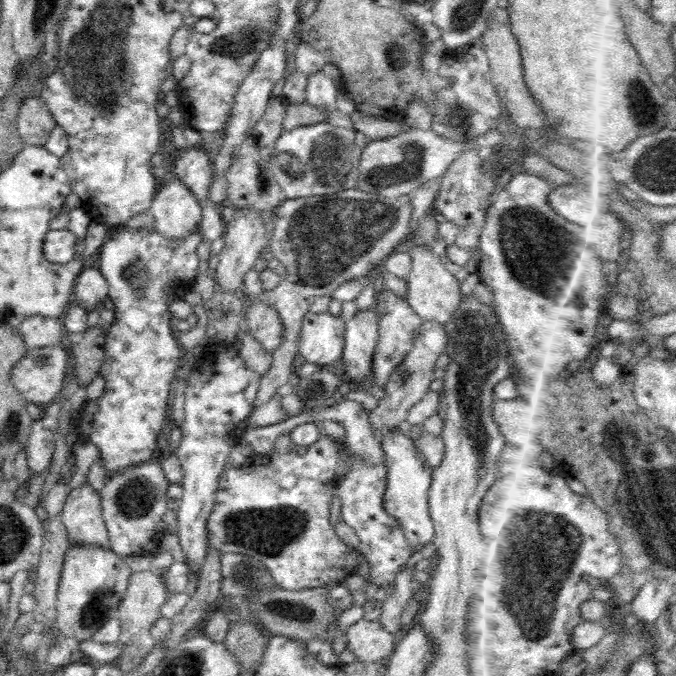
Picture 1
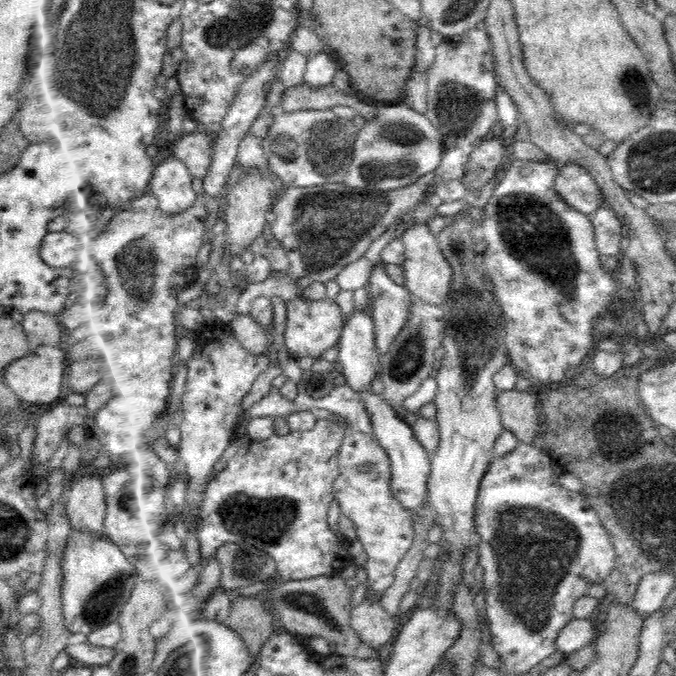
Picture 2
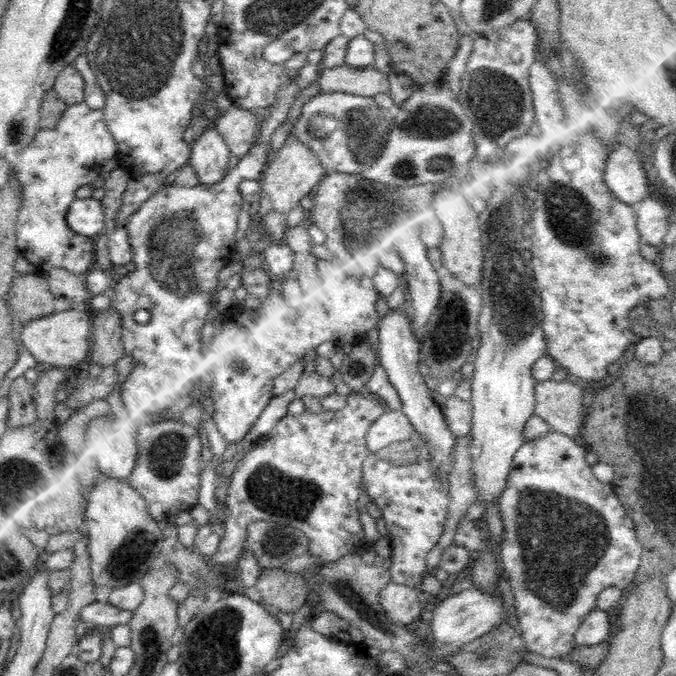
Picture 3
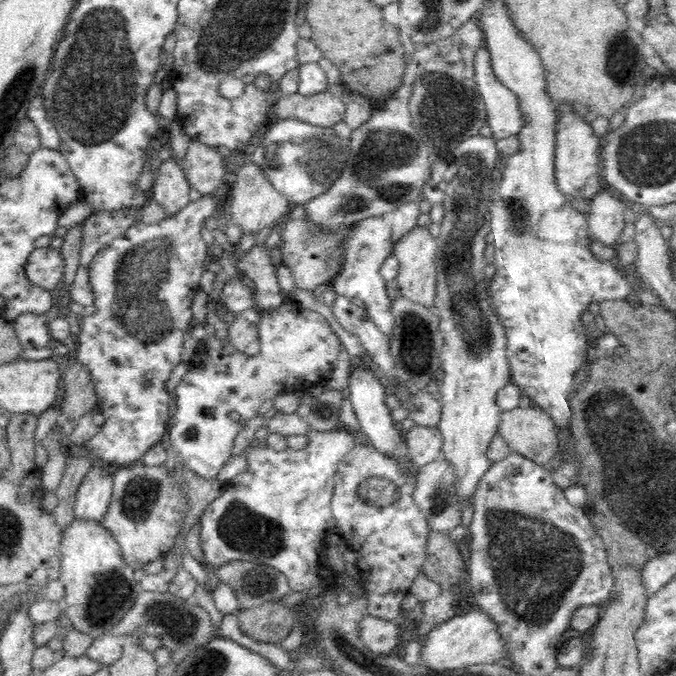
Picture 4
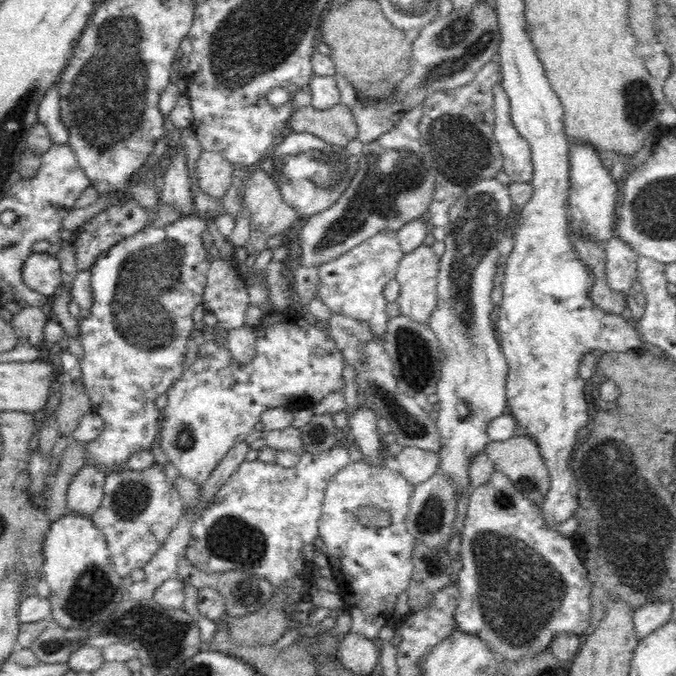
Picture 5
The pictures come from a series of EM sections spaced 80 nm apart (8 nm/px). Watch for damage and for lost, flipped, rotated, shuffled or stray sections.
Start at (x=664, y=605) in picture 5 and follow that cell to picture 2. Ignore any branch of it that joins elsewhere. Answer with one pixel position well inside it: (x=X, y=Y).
(x=653, y=592)

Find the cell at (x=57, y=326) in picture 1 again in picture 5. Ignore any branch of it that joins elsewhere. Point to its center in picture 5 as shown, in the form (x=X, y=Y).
(x=29, y=324)

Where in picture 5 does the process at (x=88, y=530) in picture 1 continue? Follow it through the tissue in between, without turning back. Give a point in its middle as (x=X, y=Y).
(x=86, y=491)

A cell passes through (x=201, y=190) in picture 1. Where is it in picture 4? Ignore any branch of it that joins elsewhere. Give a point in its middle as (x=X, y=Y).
(x=205, y=169)

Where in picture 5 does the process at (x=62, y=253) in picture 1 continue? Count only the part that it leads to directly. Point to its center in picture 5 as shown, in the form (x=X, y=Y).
(x=41, y=271)

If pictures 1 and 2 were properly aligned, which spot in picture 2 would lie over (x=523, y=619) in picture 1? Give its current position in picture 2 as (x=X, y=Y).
(x=521, y=618)

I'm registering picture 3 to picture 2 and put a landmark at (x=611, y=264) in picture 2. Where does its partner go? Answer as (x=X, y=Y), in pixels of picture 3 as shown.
(x=652, y=258)

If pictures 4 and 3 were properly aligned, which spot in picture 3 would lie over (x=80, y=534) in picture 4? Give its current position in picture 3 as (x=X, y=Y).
(x=107, y=482)

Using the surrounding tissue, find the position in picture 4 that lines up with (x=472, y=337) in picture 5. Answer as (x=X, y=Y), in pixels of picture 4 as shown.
(x=471, y=310)

